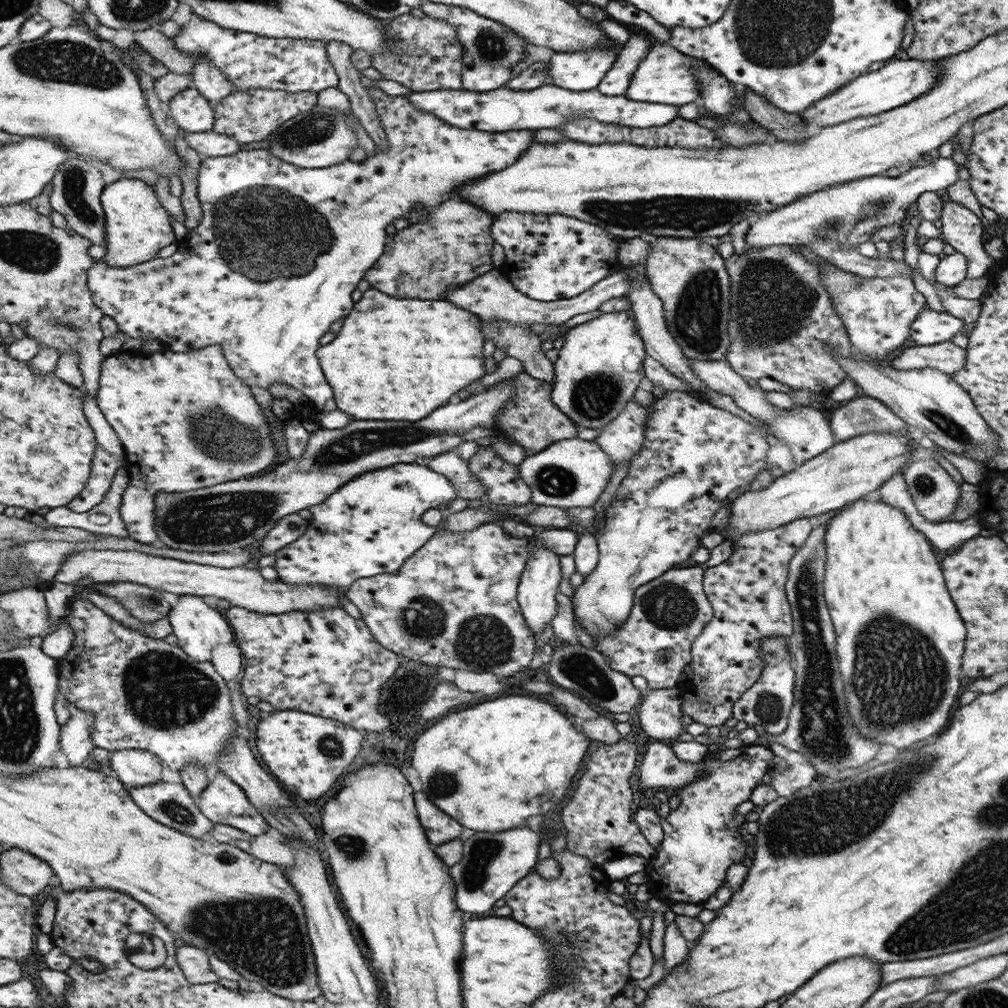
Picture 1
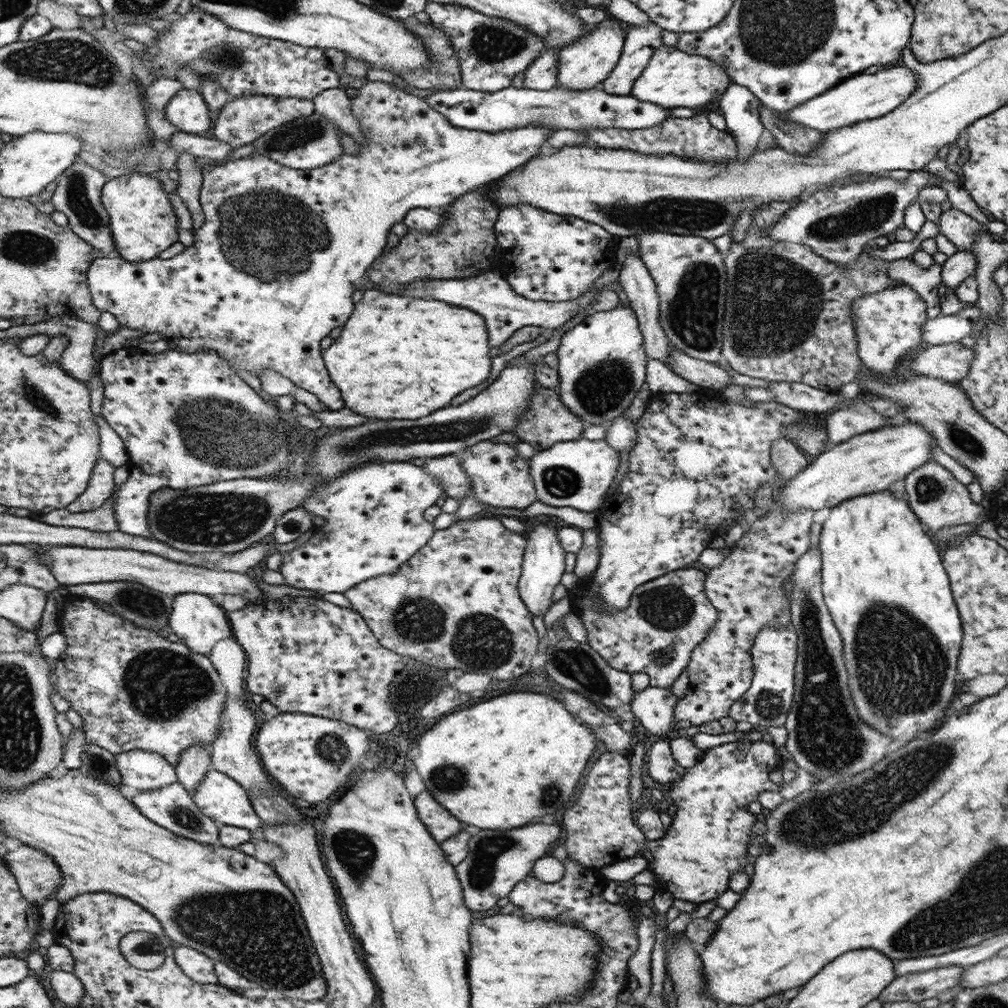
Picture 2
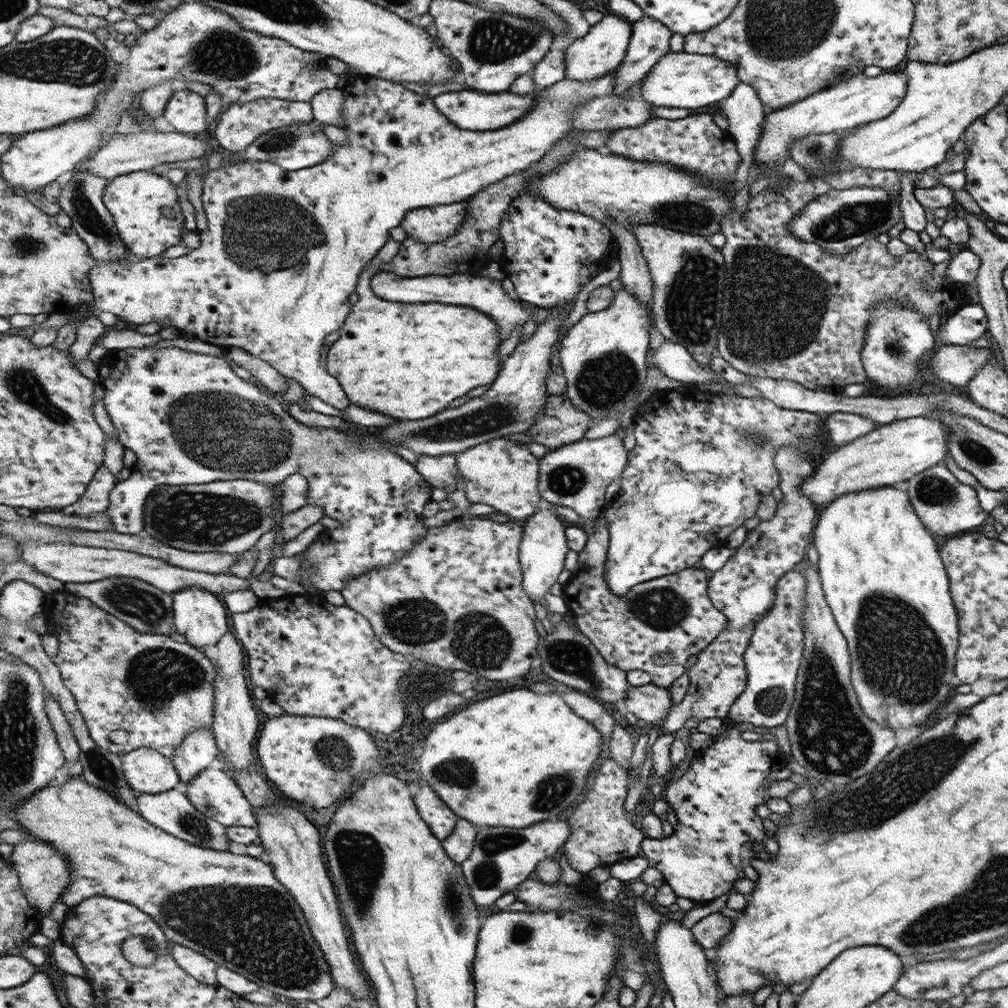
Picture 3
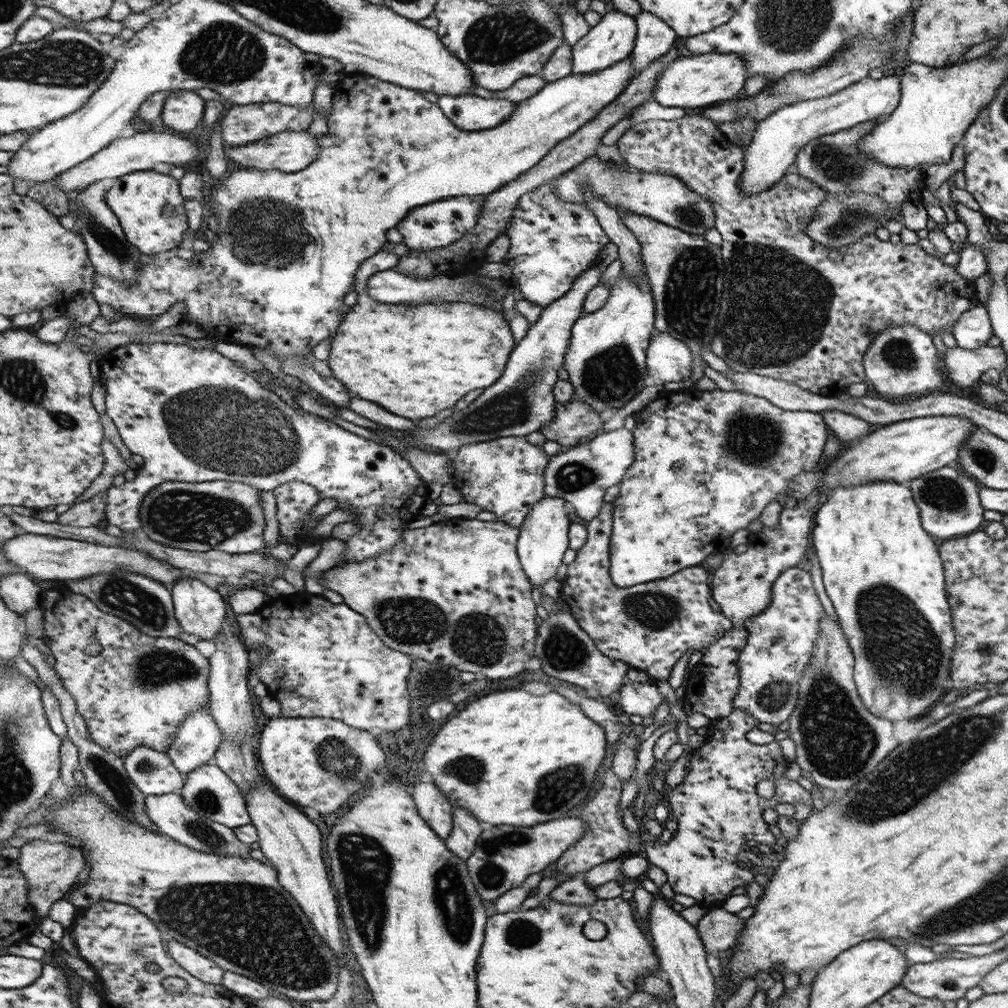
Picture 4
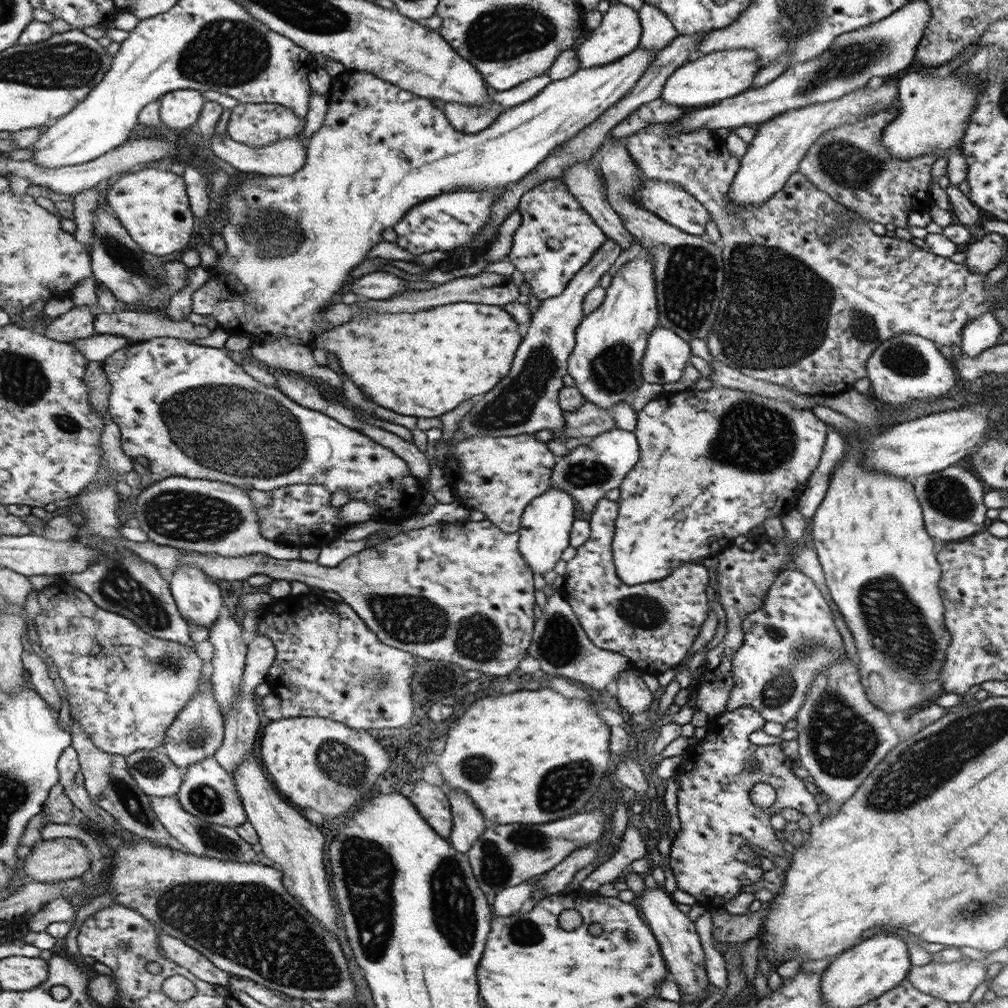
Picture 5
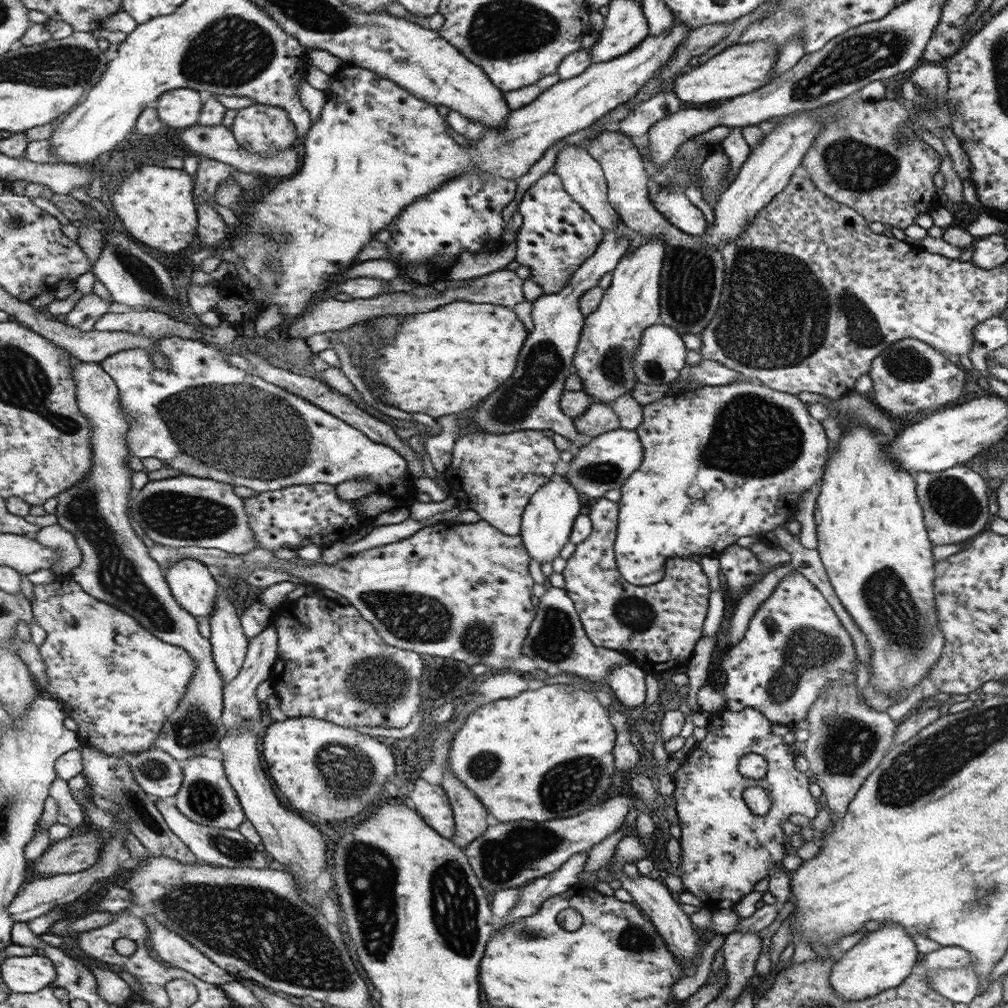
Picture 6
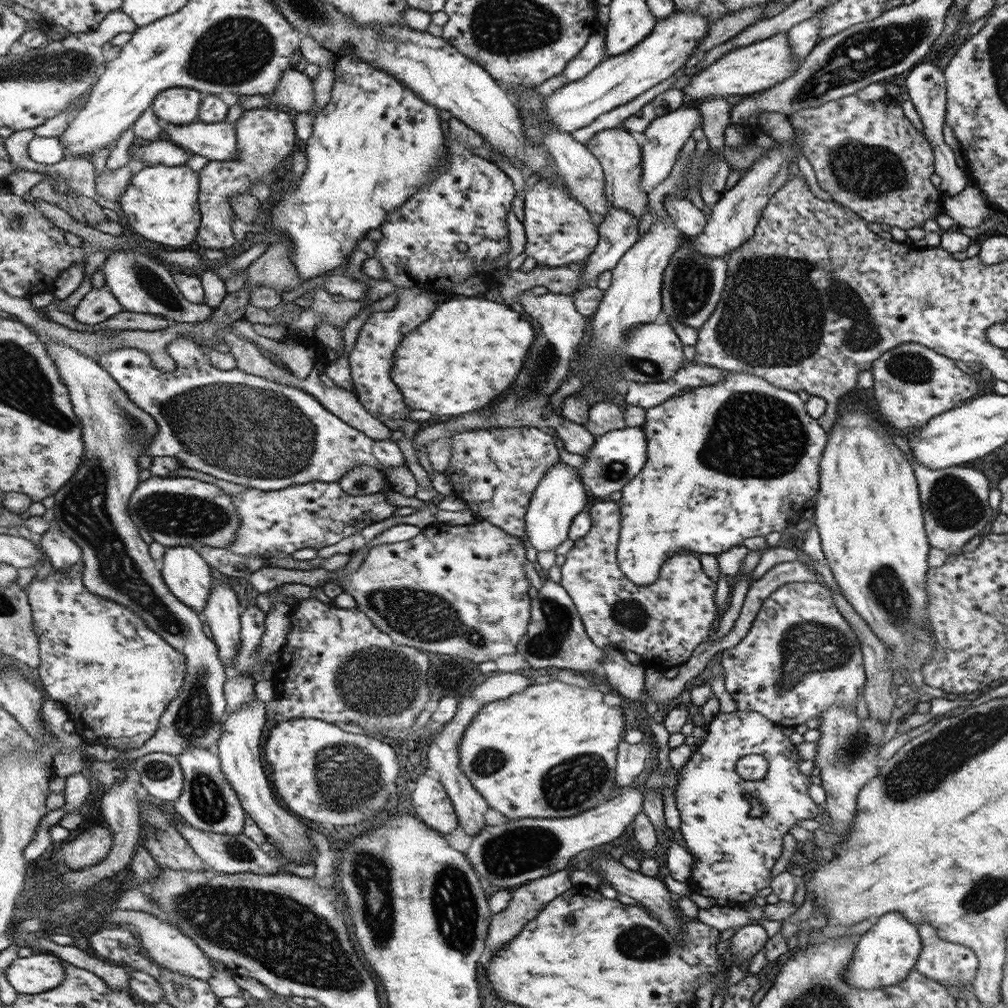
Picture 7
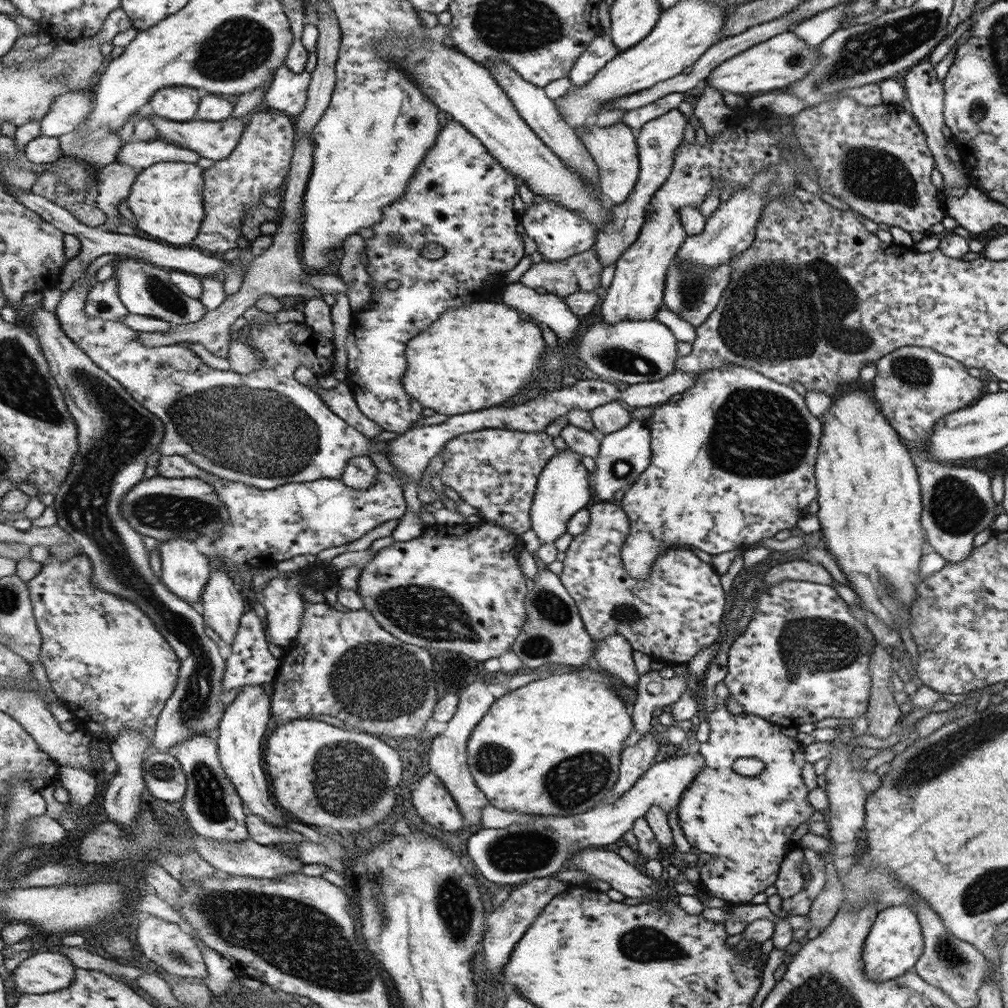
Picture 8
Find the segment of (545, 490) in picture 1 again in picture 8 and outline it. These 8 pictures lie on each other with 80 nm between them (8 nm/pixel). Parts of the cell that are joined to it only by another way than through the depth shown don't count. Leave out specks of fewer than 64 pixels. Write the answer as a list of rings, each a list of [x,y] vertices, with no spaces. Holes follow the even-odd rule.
[[[632,420],[620,430],[600,436],[601,451],[595,459],[596,480],[594,494],[603,501],[610,501],[616,490],[627,488],[646,470],[651,463],[651,434],[646,420]]]

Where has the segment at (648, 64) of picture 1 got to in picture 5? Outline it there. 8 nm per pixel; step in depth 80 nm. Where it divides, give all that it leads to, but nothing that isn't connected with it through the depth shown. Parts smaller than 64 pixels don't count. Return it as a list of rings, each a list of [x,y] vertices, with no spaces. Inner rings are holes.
[[[749,48],[727,51],[714,51],[707,55],[695,55],[686,64],[667,78],[662,89],[662,100],[676,106],[693,106],[695,108],[711,107],[721,100],[741,95],[754,84],[756,73],[760,70],[759,52]]]

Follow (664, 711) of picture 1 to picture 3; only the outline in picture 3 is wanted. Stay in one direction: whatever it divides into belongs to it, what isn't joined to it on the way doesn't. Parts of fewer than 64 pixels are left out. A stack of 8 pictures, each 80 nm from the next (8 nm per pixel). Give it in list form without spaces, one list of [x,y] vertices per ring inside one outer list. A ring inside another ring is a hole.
[[[657,685],[631,686],[629,694],[622,700],[623,712],[630,712],[647,724],[658,726],[658,721],[668,718],[673,702],[668,690]]]

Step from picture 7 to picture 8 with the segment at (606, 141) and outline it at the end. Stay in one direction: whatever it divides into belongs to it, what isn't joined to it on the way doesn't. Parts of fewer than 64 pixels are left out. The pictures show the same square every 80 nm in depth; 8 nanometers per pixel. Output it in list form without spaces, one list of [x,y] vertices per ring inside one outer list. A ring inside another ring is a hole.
[[[621,121],[611,126],[600,127],[592,122],[589,127],[580,132],[580,137],[601,172],[599,192],[608,196],[616,206],[628,202],[638,182],[638,148],[629,125]]]

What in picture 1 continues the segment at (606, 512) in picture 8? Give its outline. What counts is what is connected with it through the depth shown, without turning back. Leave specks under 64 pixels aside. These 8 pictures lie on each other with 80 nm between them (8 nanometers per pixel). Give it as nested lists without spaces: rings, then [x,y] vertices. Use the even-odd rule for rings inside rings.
[[[702,565],[683,566],[670,569],[670,572],[665,572],[664,575],[638,588],[633,600],[633,608],[625,623],[611,635],[594,640],[595,645],[598,643],[597,649],[602,652],[602,655],[610,657],[612,661],[610,666],[616,672],[630,678],[644,677],[648,682],[648,689],[662,690],[676,686],[682,668],[690,662],[690,648],[693,648],[693,644],[714,615],[712,602],[708,596],[704,596],[705,590],[702,590],[702,576],[705,576]]]

